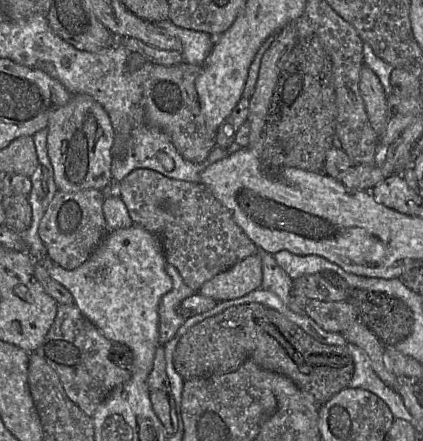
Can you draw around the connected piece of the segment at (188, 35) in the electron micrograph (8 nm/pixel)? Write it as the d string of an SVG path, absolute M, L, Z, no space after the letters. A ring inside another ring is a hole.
M170 20L156 23L165 33L178 38L182 43L183 61L202 67L210 54L215 39L208 33L174 25Z

